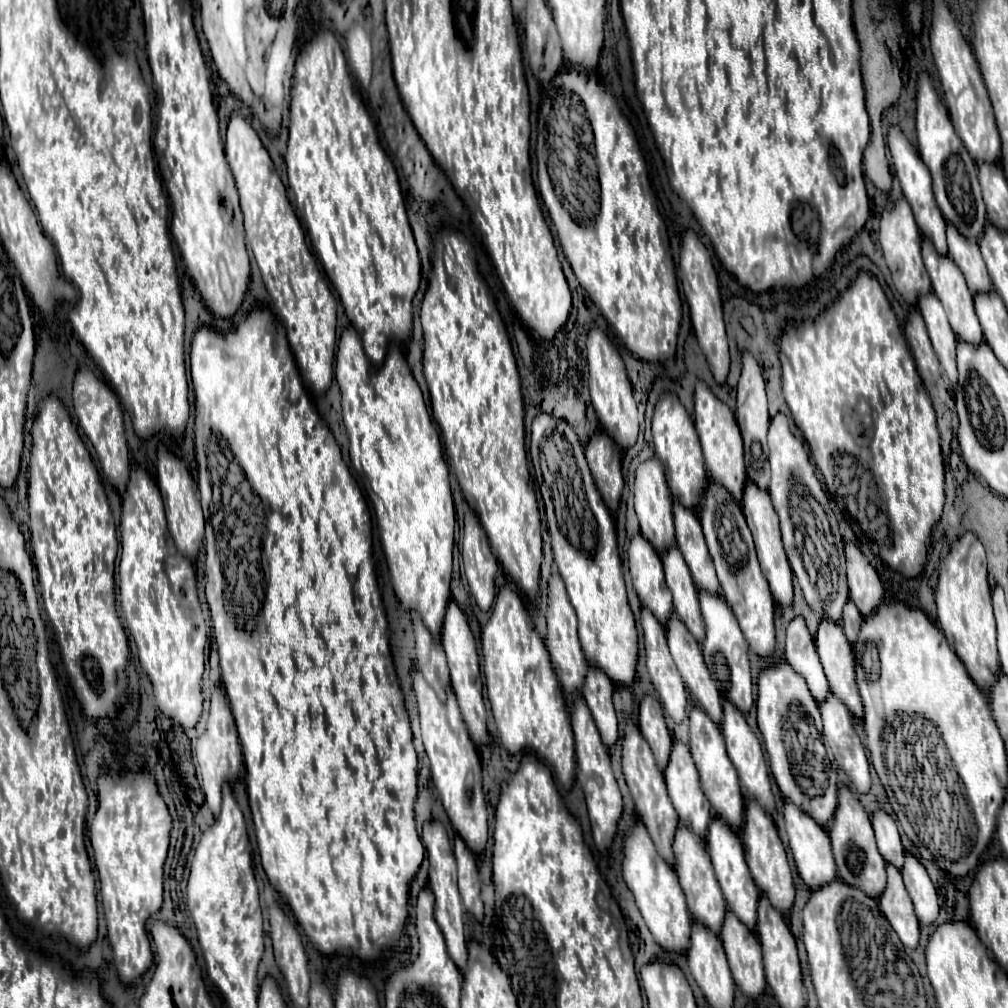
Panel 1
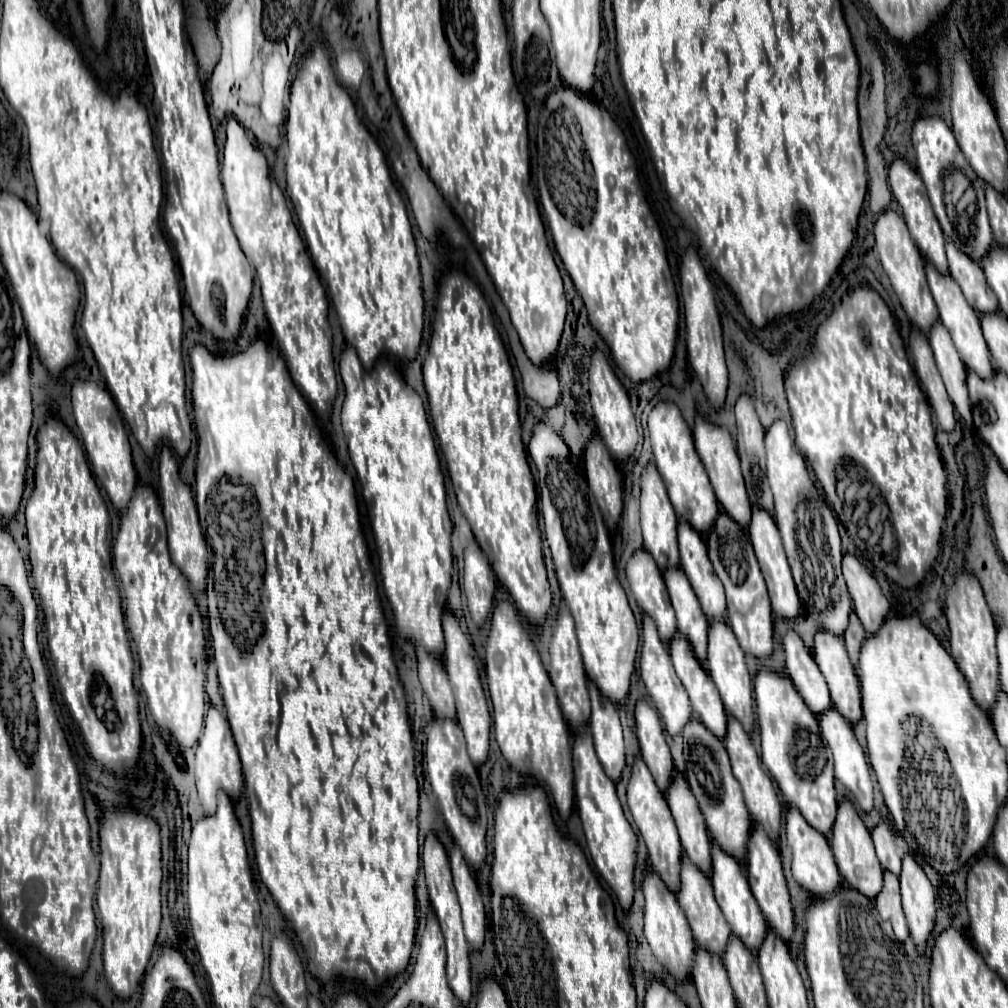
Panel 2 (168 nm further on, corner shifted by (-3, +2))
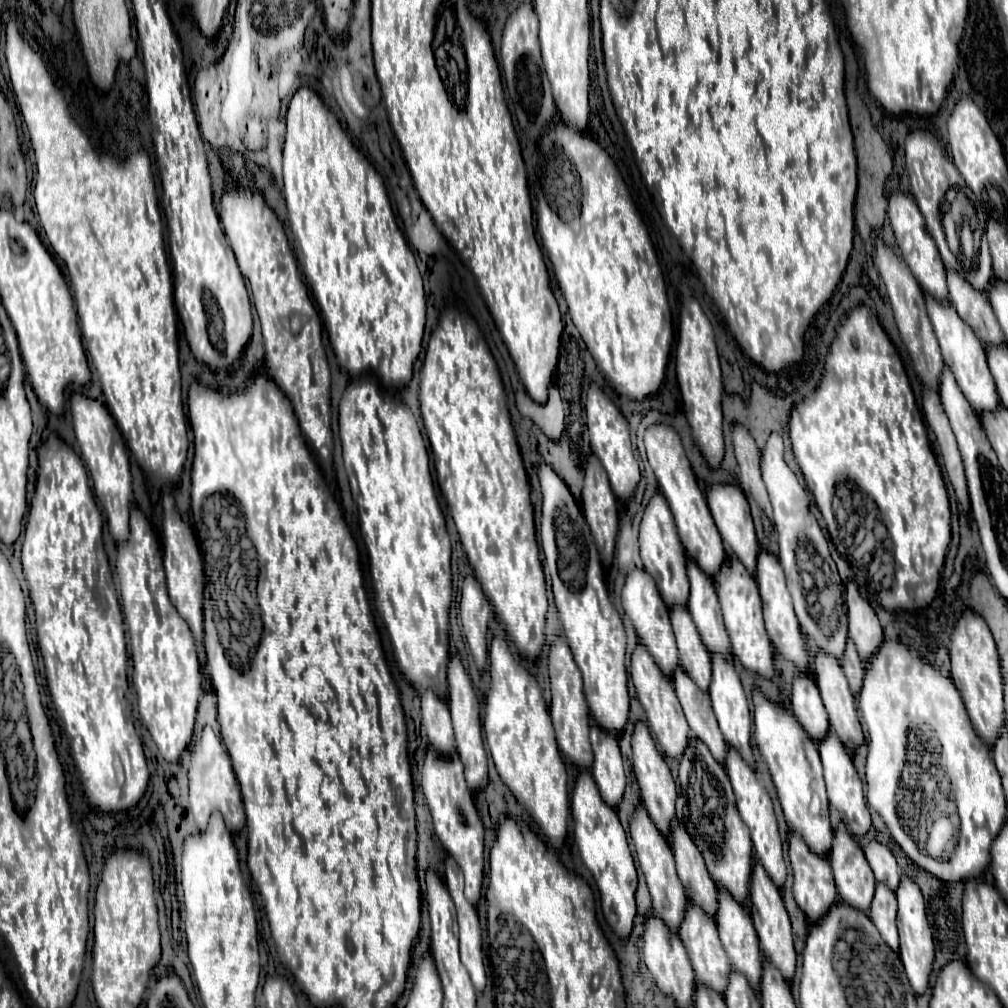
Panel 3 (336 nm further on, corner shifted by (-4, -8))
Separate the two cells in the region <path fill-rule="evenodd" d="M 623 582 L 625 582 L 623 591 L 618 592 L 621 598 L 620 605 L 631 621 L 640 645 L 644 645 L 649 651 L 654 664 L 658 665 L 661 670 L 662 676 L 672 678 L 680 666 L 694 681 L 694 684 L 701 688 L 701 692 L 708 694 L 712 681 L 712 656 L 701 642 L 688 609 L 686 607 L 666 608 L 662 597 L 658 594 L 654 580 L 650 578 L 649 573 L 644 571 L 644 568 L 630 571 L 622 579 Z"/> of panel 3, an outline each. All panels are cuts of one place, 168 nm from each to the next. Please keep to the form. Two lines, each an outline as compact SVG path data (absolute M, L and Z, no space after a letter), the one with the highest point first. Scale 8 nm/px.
M644 568L630 571L622 579L623 582L625 582L623 591L618 592L618 596L621 598L620 605L631 621L640 645L644 645L649 651L650 656L654 659L654 664L658 665L661 670L662 676L672 678L680 663L676 640L674 640L674 632L670 623L670 608L666 608L663 604L654 580L650 578L649 573L644 571Z
M670 608L670 623L676 640L680 667L694 684L701 688L701 692L708 694L712 681L712 656L701 642L688 609Z

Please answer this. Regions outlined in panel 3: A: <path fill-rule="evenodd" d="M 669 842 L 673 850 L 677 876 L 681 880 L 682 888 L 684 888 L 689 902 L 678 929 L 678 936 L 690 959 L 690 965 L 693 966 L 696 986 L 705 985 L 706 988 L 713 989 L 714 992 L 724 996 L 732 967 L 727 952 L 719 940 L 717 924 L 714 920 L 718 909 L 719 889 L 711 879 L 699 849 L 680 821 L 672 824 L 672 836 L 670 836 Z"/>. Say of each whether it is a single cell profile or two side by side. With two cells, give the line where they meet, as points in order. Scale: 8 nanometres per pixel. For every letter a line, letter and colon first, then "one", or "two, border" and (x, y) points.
A: two, border (689, 903), (694, 903), (713, 918)

